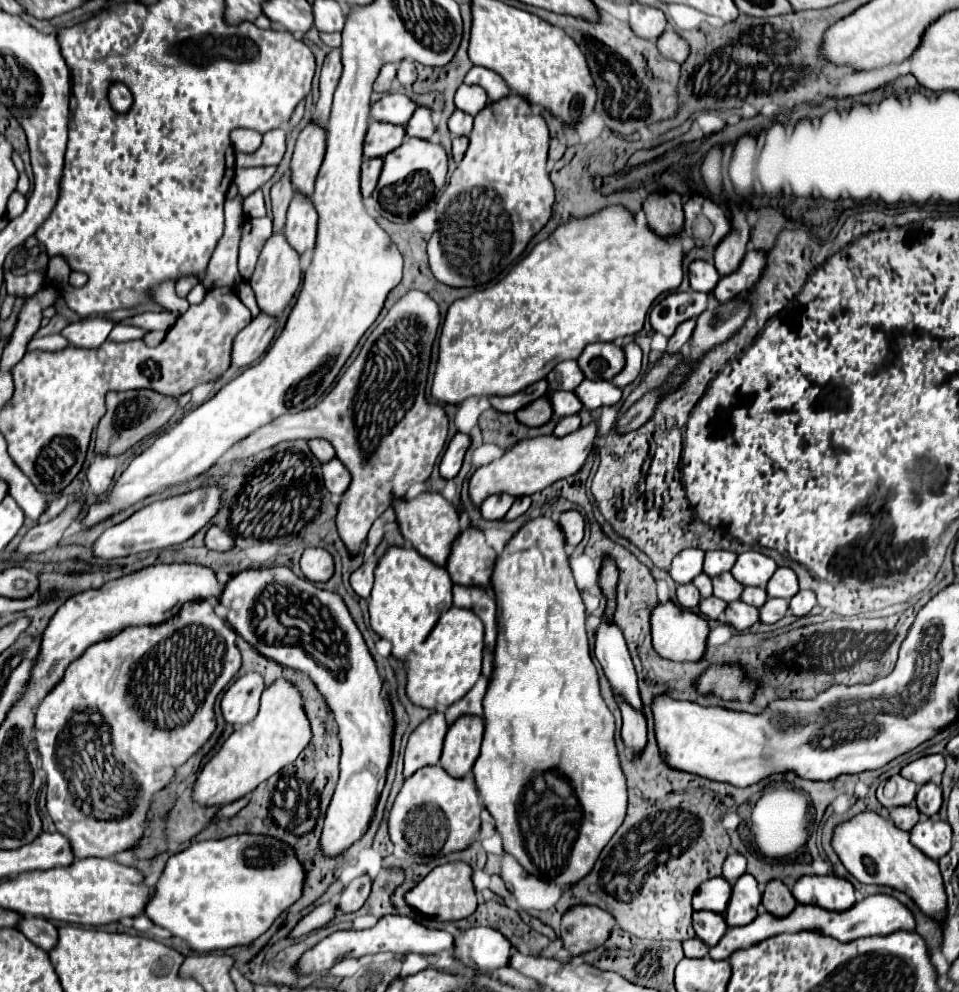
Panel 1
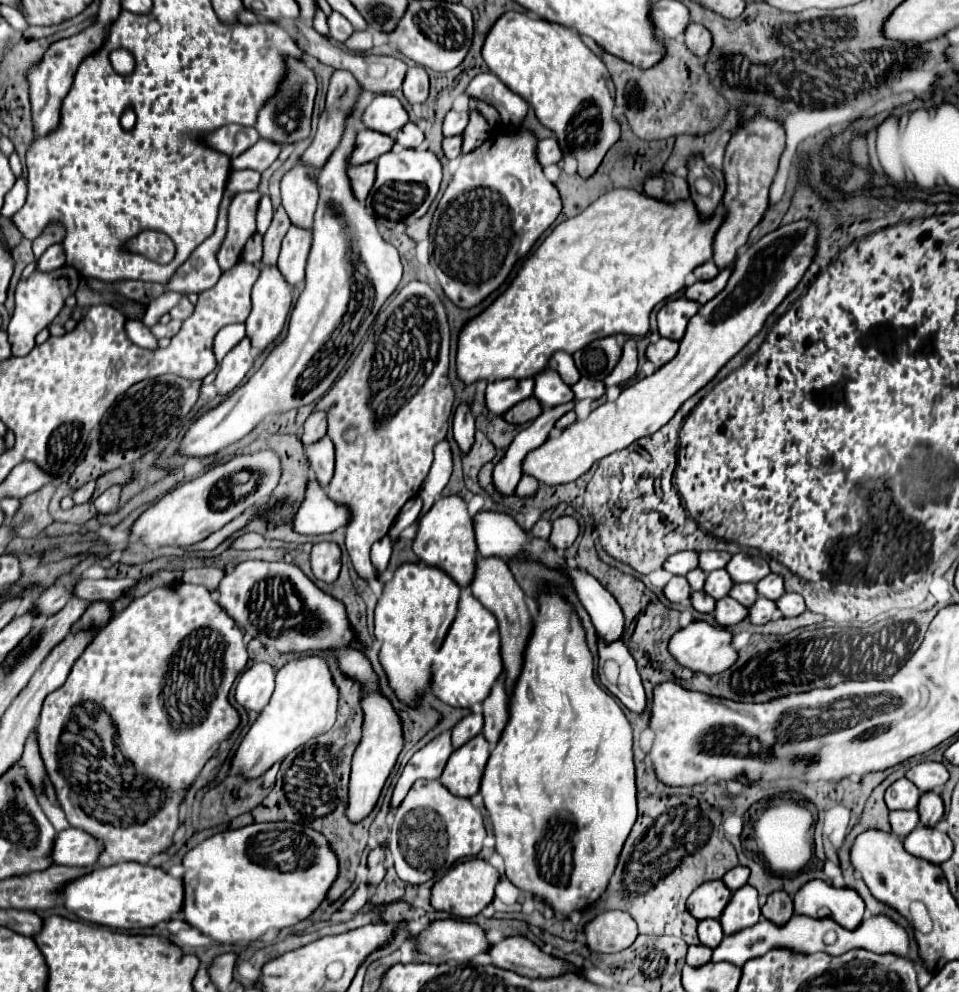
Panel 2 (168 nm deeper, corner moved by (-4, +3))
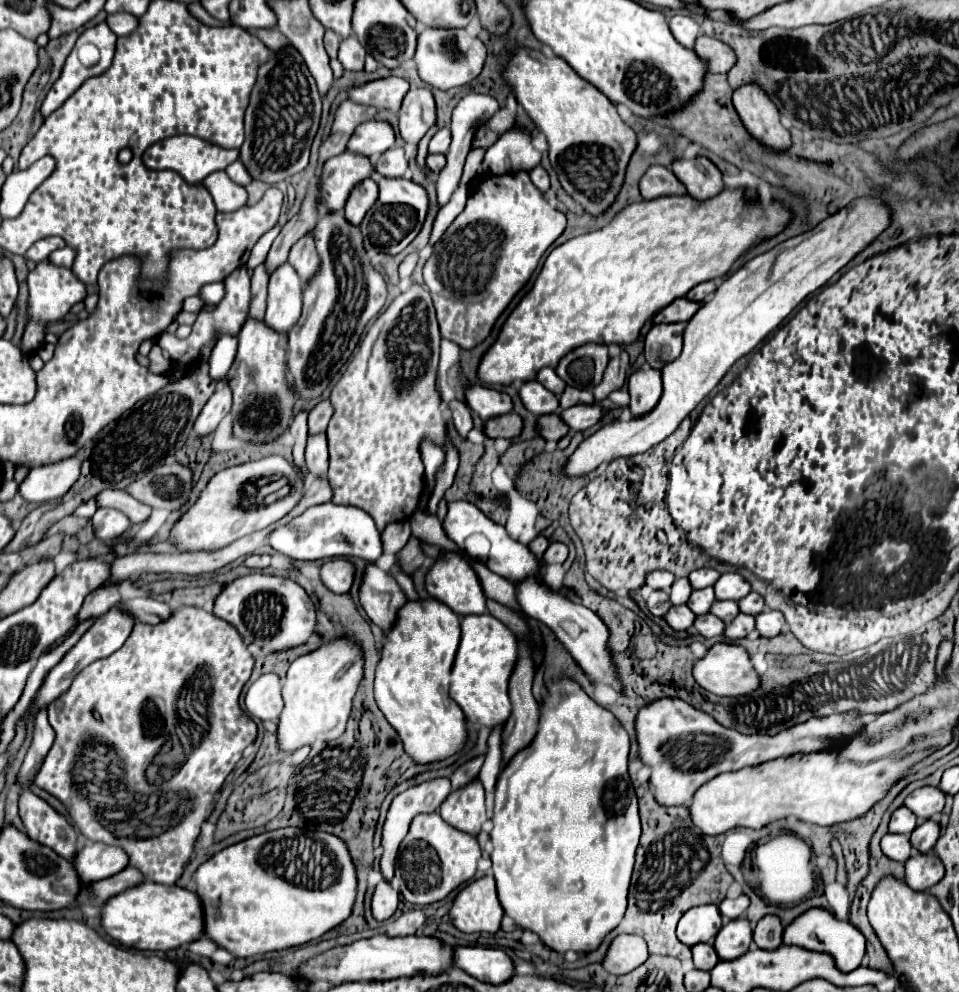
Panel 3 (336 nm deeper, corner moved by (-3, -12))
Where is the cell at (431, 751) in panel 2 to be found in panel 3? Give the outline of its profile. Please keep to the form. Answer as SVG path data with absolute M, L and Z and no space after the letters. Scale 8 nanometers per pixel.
M436 778L436 780L424 782L420 786L414 786L412 790L406 790L406 792L398 794L392 800L392 806L388 810L388 818L386 818L386 824L384 824L384 830L382 830L382 848L384 848L384 854L382 854L382 860L380 860L380 868L382 868L382 874L384 874L386 880L392 880L392 876L394 876L396 854L398 854L398 848L400 848L404 836L408 834L408 828L412 824L412 816L424 814L424 812L436 812L440 808L440 804L448 798L450 792L452 792L450 780L448 778Z

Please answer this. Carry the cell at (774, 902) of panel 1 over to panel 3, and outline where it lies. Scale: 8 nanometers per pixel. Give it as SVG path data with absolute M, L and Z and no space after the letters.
M764 916L754 932L752 932L752 940L760 950L776 950L778 946L782 946L782 934L784 928L780 924L778 916Z

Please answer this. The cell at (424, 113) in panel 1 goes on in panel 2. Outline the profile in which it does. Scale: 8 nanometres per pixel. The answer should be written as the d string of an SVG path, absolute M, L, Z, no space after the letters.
M409 121L397 135L397 143L399 145L403 145L403 147L419 147L421 143L423 143L423 139L425 139L425 135L423 135L423 131L419 129L419 125L415 125L413 121Z

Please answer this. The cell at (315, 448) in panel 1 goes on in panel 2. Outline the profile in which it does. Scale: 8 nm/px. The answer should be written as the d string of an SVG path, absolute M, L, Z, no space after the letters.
M315 411L309 415L309 419L305 421L305 433L301 437L303 445L313 445L317 443L321 437L327 435L327 421L325 421L325 413Z

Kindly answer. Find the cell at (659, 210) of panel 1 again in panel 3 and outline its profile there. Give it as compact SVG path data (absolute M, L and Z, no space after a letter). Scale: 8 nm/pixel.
M652 166L640 180L640 194L644 200L654 200L660 196L680 196L686 194L684 184L674 176L672 170L664 166Z

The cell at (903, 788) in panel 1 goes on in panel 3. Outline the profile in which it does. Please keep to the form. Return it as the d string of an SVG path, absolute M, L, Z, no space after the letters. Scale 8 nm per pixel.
M898 808L890 818L890 832L892 834L912 834L916 828L916 816L906 808Z

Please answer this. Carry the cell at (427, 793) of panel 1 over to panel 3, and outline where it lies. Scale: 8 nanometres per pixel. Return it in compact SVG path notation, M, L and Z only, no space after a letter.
M438 812L420 814L414 818L408 836L402 842L396 860L396 878L400 894L410 904L434 904L444 900L460 884L468 882L476 874L476 862L480 860L480 846L476 838L446 824Z

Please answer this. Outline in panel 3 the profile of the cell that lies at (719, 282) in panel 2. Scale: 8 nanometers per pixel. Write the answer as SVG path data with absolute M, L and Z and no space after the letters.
M678 298L672 304L668 304L666 308L662 308L658 314L654 314L652 322L654 324L660 324L660 322L666 322L666 324L688 322L696 314L698 308L700 308L700 302L690 302L686 298Z

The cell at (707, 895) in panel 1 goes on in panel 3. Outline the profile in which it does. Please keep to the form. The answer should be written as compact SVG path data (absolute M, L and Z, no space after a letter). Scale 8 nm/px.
M706 904L690 908L678 922L676 936L682 944L694 946L700 942L712 942L722 928L722 918L718 912L718 906Z

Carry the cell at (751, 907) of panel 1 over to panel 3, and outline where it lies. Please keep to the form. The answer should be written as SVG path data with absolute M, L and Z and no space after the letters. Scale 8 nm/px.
M746 918L726 922L714 940L714 950L720 960L734 960L748 952L752 930Z

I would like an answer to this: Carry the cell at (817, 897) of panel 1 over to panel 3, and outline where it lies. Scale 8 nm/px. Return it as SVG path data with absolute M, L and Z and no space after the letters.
M812 908L808 912L804 912L802 916L798 916L786 930L784 930L784 944L788 946L800 946L800 948L810 948L814 952L826 952L834 958L836 968L840 968L840 972L852 972L862 964L862 958L866 954L866 940L862 936L860 930L856 930L850 922L842 922L836 920L830 912L820 910L820 908Z

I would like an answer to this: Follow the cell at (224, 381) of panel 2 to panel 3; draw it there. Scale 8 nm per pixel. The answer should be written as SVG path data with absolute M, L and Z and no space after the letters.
M220 384L216 388L216 392L212 394L212 398L202 408L200 416L196 418L194 436L204 438L210 432L214 432L216 426L222 422L222 418L230 412L230 406L232 406L232 392L230 392L228 384Z

